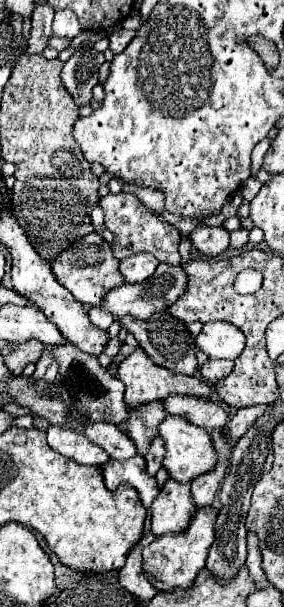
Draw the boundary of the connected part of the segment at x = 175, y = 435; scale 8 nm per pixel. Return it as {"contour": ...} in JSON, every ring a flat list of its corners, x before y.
{"contour":[[167,416,161,424,159,424,159,436,165,440,165,458,163,458,163,468,169,472,171,478,179,480,179,482,191,482,195,476,199,476,201,472,209,472,215,462,215,450,211,444,211,436,207,430,191,424,187,418,183,416]]}

